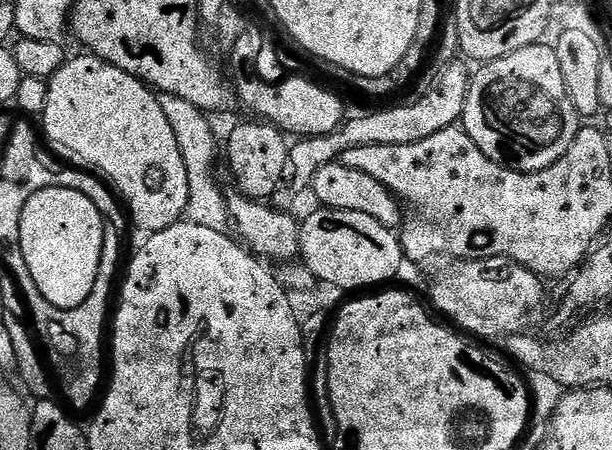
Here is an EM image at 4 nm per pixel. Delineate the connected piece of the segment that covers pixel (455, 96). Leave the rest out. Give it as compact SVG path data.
M463 63L450 65L442 70L441 86L426 90L424 97L416 99L412 105L395 105L392 109L379 109L376 113L363 113L360 117L346 118L345 124L329 135L317 135L296 140L287 150L285 171L281 171L283 184L277 186L275 193L269 198L270 204L277 209L290 210L291 204L304 192L310 190L313 179L321 167L332 164L340 153L349 151L349 147L373 147L374 145L404 145L405 143L421 143L421 139L429 139L429 135L437 135L437 131L452 128L462 118L467 88L471 85L471 77L467 73L468 66Z

